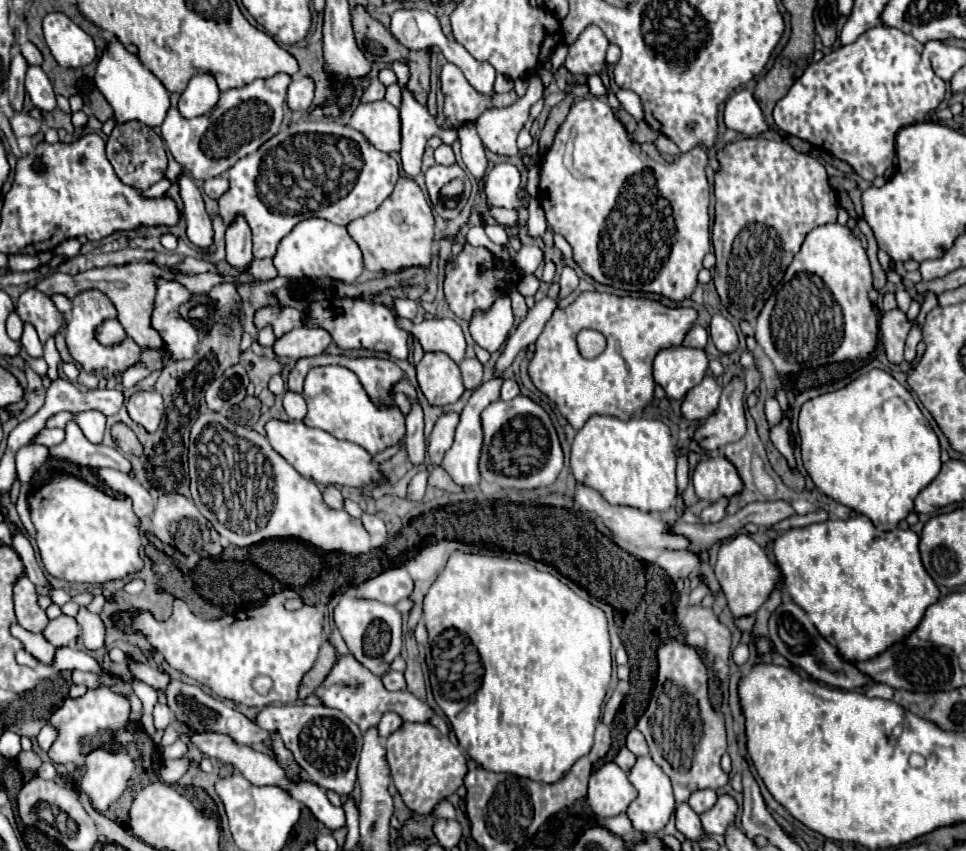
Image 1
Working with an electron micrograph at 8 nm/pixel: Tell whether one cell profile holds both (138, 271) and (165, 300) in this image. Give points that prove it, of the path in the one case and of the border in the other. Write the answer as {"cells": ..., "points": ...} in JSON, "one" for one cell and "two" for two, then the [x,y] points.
{"cells":"two","points":[[164,348],[163,339],[159,332],[153,328],[151,322],[157,293],[156,281],[160,279],[174,280],[192,293]]}

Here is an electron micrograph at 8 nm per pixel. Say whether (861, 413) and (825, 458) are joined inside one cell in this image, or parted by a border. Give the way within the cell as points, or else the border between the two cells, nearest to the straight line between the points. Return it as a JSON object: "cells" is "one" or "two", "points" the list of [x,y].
{"cells":"one","points":[[838,436]]}

